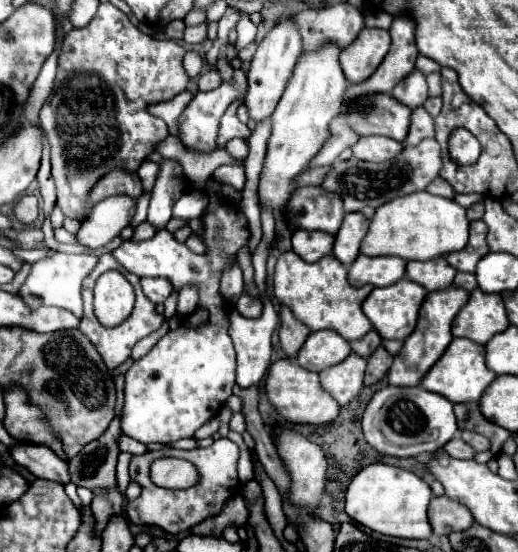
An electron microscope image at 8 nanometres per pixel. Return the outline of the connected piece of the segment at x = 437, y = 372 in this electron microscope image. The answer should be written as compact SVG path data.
M454 338L442 358L424 374L420 380L420 386L428 392L436 392L446 396L452 404L462 404L462 402L478 402L482 392L488 388L488 384L496 378L492 370L486 368L484 364L484 346L474 344L470 340Z

